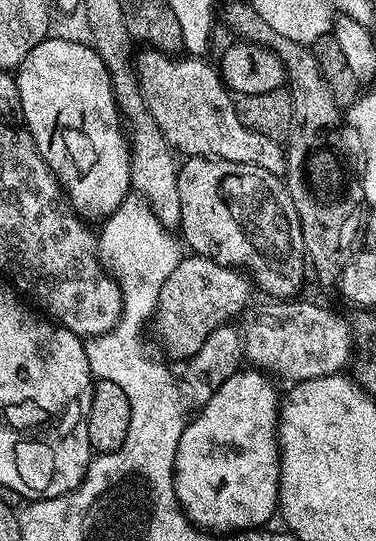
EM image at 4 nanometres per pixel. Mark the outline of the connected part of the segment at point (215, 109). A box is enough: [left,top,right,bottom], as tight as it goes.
[136,47,286,174]

